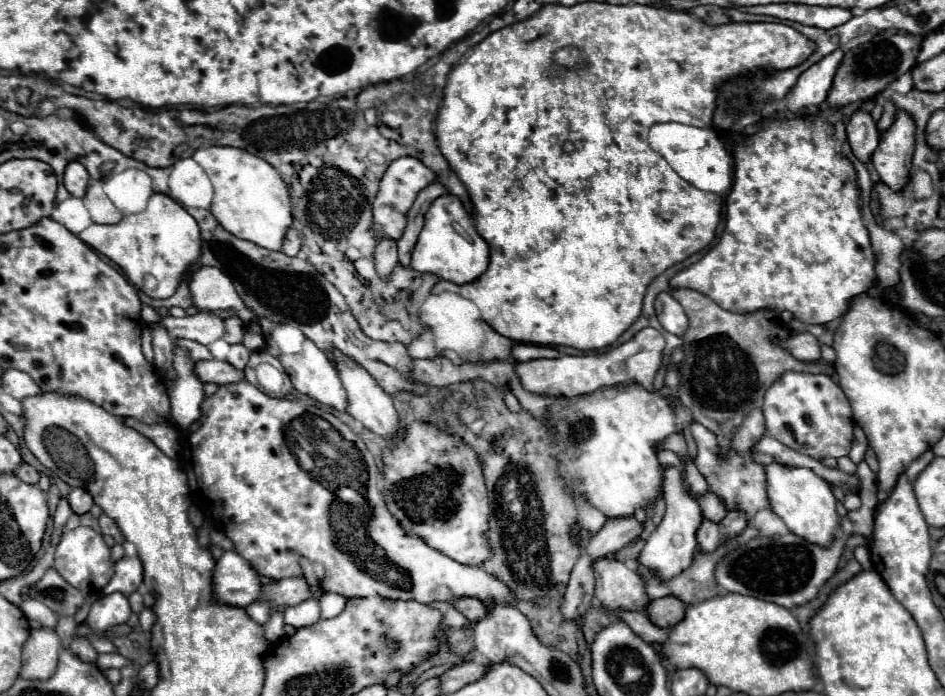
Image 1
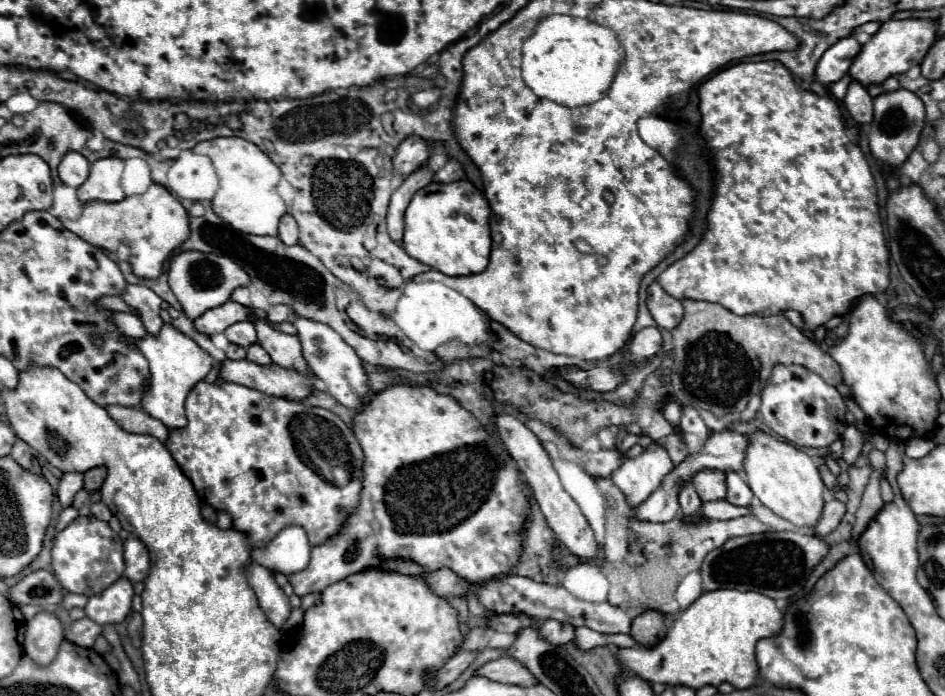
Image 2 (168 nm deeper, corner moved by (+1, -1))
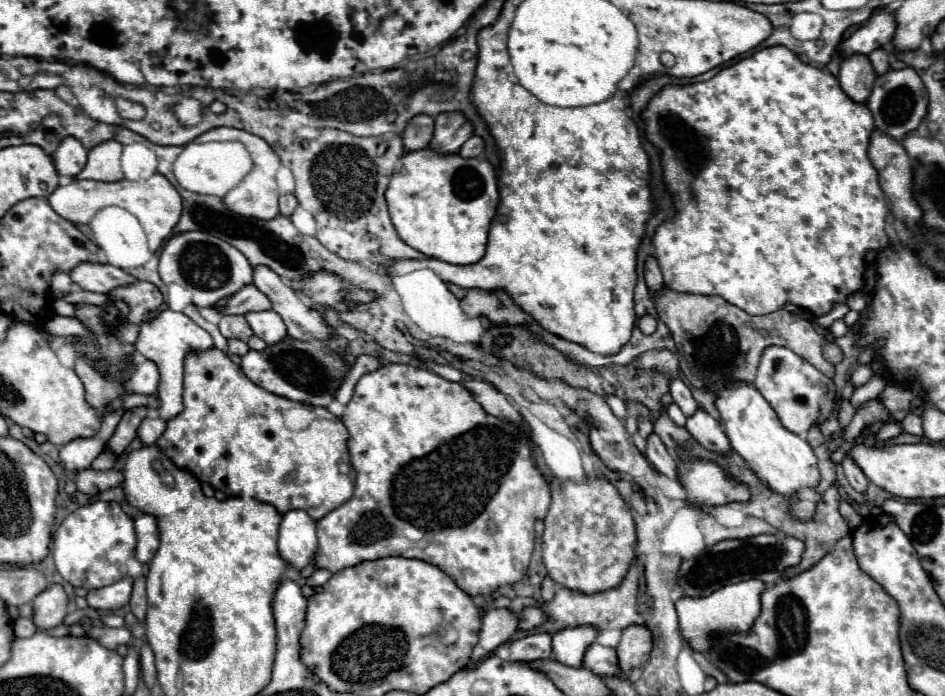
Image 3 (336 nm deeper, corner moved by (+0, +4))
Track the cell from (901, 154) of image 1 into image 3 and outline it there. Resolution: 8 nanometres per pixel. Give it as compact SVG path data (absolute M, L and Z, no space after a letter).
M913 68L889 70L885 76L877 76L873 92L867 102L867 108L871 110L873 120L875 120L875 128L897 142L903 140L905 134L913 132L921 124L921 120L927 114L927 106L929 106L927 90Z

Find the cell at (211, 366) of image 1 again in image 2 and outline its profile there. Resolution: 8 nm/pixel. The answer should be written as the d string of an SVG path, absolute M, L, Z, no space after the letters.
M226 359L222 363L220 377L224 381L240 383L250 389L262 391L266 395L282 397L290 401L302 401L314 391L312 375L304 375L294 369L284 369L276 363L258 365L248 359L242 359L242 361Z

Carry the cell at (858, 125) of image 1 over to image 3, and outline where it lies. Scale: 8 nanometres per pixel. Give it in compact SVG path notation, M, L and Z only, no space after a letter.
M851 56L841 62L839 70L839 84L843 92L853 98L853 102L865 104L873 90L875 72L867 56Z

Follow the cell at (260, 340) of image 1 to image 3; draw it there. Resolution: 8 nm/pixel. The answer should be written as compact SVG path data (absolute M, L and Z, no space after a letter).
M221 316L219 320L219 330L225 338L237 338L237 340L243 340L247 342L251 336L253 336L253 330L251 326L247 324L245 316Z

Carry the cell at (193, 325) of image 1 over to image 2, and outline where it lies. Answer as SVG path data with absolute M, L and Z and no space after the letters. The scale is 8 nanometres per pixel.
M226 301L224 305L206 311L202 317L198 317L194 321L194 325L198 331L202 331L206 335L214 335L214 333L222 333L226 327L230 327L238 321L248 321L252 315L254 315L254 311L250 307L234 303L234 301Z

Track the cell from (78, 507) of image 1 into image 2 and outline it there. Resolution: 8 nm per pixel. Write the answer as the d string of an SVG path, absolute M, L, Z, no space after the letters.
M92 467L84 473L84 487L88 491L96 491L102 487L104 479L106 479L106 467Z

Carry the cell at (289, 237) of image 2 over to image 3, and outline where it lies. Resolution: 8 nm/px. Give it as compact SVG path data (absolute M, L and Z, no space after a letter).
M285 194L279 198L279 212L283 216L291 216L295 208L297 208L297 198L293 194Z

